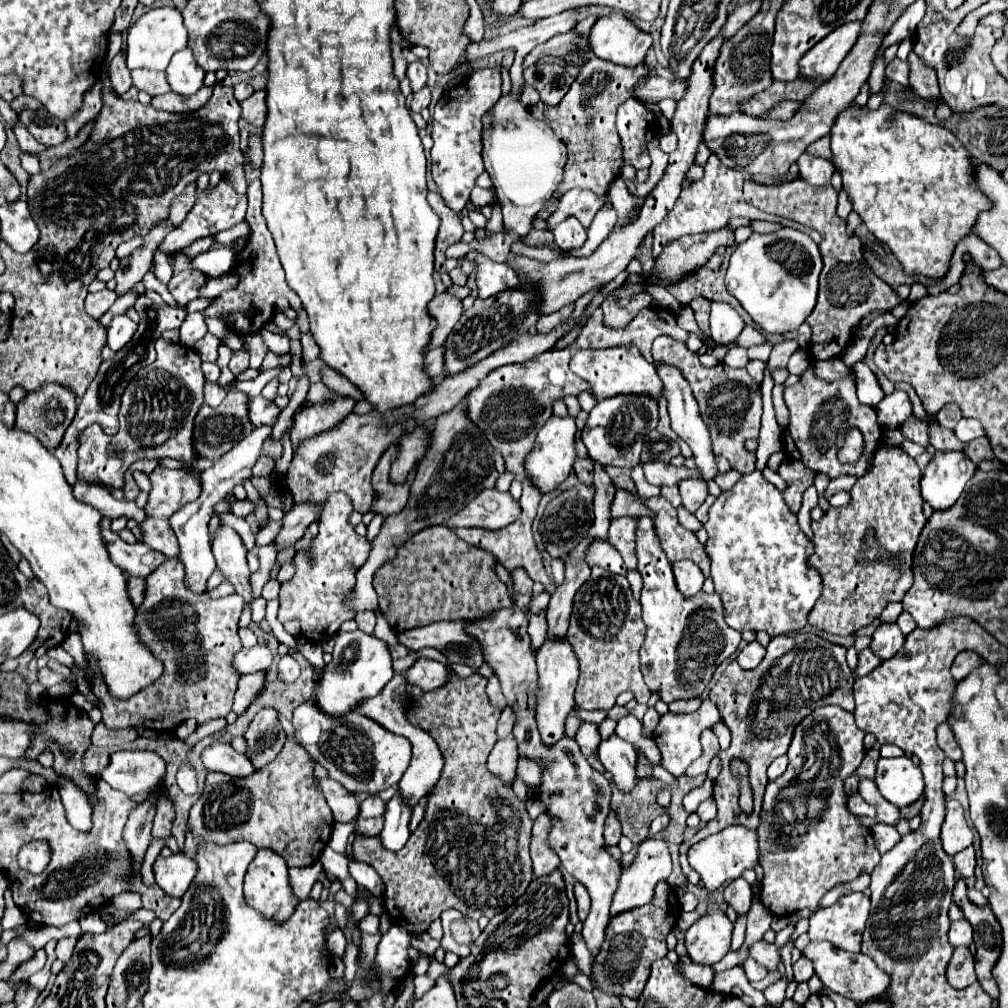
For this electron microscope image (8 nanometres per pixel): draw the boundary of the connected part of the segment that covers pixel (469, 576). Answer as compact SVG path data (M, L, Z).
M429 526L413 534L413 538L409 538L399 548L397 558L377 570L373 586L375 592L379 594L381 614L385 616L389 626L397 632L411 630L417 626L427 626L439 620L451 620L451 616L465 616L465 620L481 618L481 614L493 614L493 610L513 606L507 584L501 582L499 576L495 574L493 554L463 542L447 526Z

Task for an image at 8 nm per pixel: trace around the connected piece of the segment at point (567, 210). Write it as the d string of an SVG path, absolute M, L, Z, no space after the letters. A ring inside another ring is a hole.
M579 188L569 190L559 200L557 210L545 220L547 222L547 228L551 230L553 226L561 223L561 220L565 220L567 216L571 215L574 215L585 228L588 228L597 210L601 210L605 202L607 200L603 196L597 196L591 190L579 190Z

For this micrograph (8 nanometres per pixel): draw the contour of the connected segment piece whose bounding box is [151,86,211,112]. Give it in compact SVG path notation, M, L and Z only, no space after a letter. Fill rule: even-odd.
M203 86L197 94L193 94L189 98L167 92L167 94L155 96L151 106L157 110L165 110L165 112L189 112L189 110L197 110L199 106L203 106L209 100L209 96L211 96L211 88L207 88L207 86Z

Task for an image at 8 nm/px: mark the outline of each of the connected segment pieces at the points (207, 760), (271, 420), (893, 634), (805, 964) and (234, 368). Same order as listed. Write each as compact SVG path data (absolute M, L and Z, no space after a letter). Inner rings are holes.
M215 742L213 746L203 750L203 766L213 772L223 772L229 776L245 778L253 774L257 768L251 764L251 760L231 748L231 744Z
M255 396L249 402L249 420L253 426L275 426L279 414L281 408L263 396Z
M879 624L879 628L871 636L871 652L881 660L887 660L899 652L905 636L897 624Z
M801 956L795 964L793 964L793 974L795 974L795 980L797 982L807 982L815 970L813 970L813 962L809 962L805 956Z
M233 352L233 356L231 356L231 362L229 362L229 370L235 374L235 376L239 376L243 370L247 370L247 366L249 366L249 354L247 352Z

